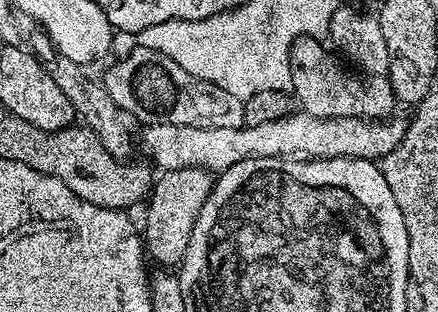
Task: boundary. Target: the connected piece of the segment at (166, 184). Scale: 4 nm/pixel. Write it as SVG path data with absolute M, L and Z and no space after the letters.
M186 167L163 171L154 180L151 194L146 200L147 216L141 219L141 238L145 255L155 265L178 265L183 262L185 249L189 245L189 237L193 233L193 225L197 225L197 217L215 187L216 176L204 167Z

